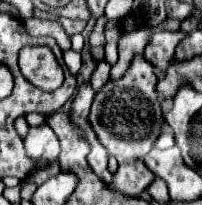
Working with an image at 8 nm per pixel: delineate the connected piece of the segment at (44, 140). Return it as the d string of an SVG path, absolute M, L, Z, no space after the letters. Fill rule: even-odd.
M48 124L30 128L28 136L24 138L24 148L28 158L40 158L40 162L44 162L44 166L32 170L32 174L28 174L26 180L42 184L48 176L60 174L60 162L56 162L60 154L60 140L56 138L56 134L50 130Z

